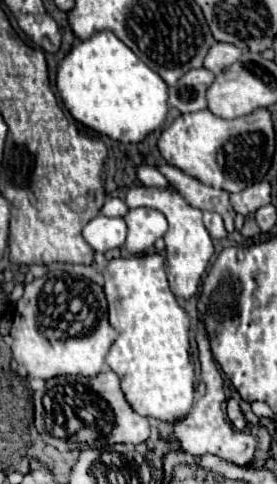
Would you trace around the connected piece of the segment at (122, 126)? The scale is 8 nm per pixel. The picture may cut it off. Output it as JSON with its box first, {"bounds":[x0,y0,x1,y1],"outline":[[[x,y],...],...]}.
{"bounds":[55,31,169,143],"outline":[[[111,31],[75,45],[59,61],[55,85],[73,119],[121,143],[143,141],[163,125],[169,111],[165,81]]]}

